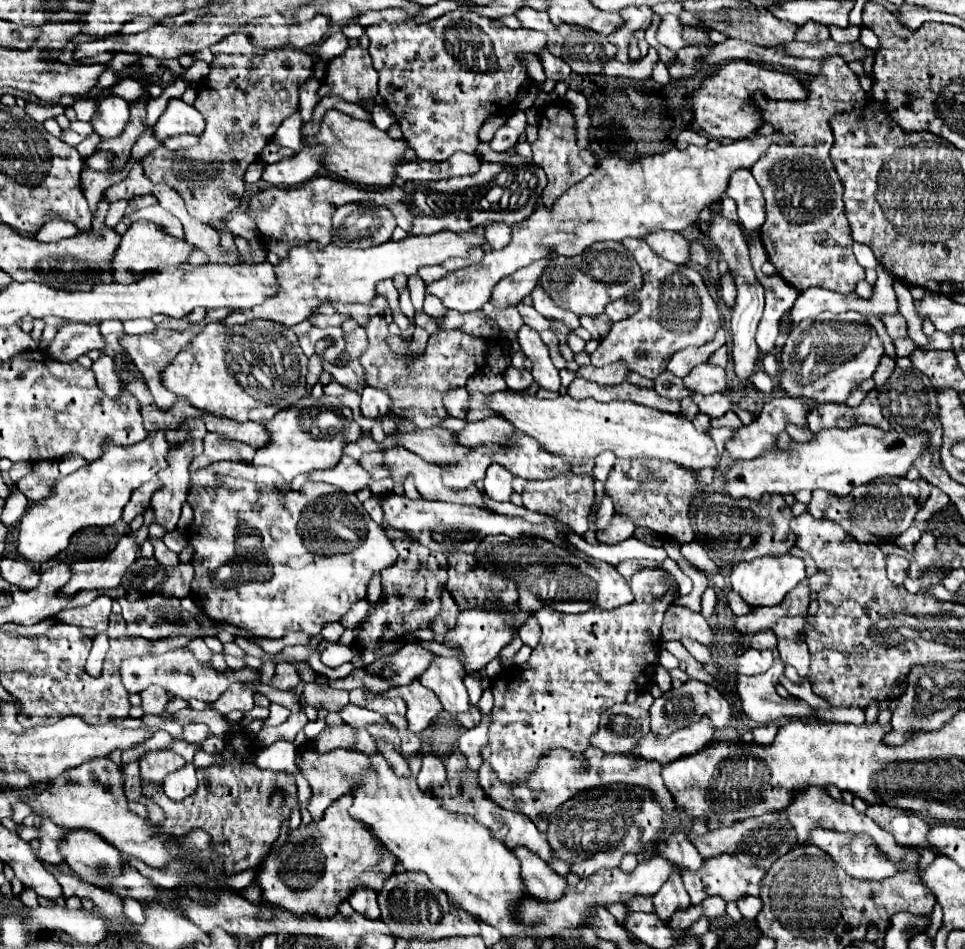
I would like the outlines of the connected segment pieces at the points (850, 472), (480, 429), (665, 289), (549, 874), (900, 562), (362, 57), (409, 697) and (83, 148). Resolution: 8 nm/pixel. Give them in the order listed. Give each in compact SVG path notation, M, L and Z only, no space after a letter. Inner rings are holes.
M858 425L852 429L822 429L814 433L814 439L808 443L790 443L788 451L764 451L750 461L736 461L730 465L728 475L724 479L724 493L734 499L750 499L758 501L766 493L788 495L798 489L826 489L834 495L850 495L852 485L866 485L872 479L890 475L904 477L908 467L922 457L928 449L926 435L908 435L888 431L884 433L872 425Z
M486 417L482 421L476 423L468 423L458 435L458 443L466 445L466 447L474 447L474 445L504 445L504 441L508 443L508 435L514 431L512 425L506 423L506 419L500 417Z
M624 239L622 243L628 251L634 253L634 259L638 261L644 275L644 287L626 295L626 301L638 303L640 309L630 319L612 325L610 333L598 343L598 349L590 355L590 363L594 367L604 367L624 361L630 371L640 373L648 379L656 379L662 371L666 371L666 363L676 351L688 345L704 345L712 341L722 319L698 271L684 265L674 265L654 255L654 251L642 239ZM682 299L702 299L700 321L690 319L692 311L686 309L686 303Z
M514 847L516 857L520 859L520 875L524 875L524 887L528 887L528 895L536 899L558 899L562 889L566 887L564 877L556 875L536 853L526 847Z
M888 555L886 557L886 569L888 569L888 579L896 585L902 585L904 577L908 575L906 573L908 561L904 557L898 557L898 555Z
M358 45L332 59L318 93L320 97L338 95L352 103L358 103L360 99L372 99L378 93L378 73L372 67L368 51Z
M414 679L406 687L390 689L388 693L384 693L384 697L400 697L406 701L408 705L406 721L408 721L408 731L412 733L424 731L430 725L430 721L442 713L440 699L436 699L436 695L428 691L418 679Z
M97 133L89 135L81 144L76 148L82 155L92 155L95 152L98 143L101 141L101 137Z

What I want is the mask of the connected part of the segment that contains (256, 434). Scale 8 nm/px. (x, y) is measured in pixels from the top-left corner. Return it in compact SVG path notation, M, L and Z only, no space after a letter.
M246 421L246 423L242 423L242 441L252 445L254 449L258 449L260 443L266 443L266 439L268 439L268 435L264 431L266 429L260 423Z

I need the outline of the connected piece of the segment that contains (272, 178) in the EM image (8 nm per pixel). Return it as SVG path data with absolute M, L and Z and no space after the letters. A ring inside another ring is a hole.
M320 147L314 149L304 149L302 153L294 155L292 159L282 159L278 163L266 165L262 179L270 185L280 185L280 187L294 187L300 183L306 183L308 179L318 175L318 169L322 167L318 157L320 157Z

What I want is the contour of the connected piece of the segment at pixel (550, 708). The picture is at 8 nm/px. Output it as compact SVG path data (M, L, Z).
M662 567L644 569L632 575L632 593L636 599L626 607L612 611L590 609L580 615L566 615L548 607L534 613L540 625L540 643L532 649L532 655L522 665L512 665L502 669L492 681L494 709L488 727L488 745L482 751L482 759L490 761L494 773L504 783L516 783L526 779L526 775L536 767L540 755L546 749L566 747L570 751L584 751L590 747L590 735L598 731L600 715L614 703L624 703L630 689L638 689L636 679L642 675L642 691L652 683L652 675L660 653L660 625L666 609L674 601L674 595L664 595L660 599L652 597L650 587L656 579L664 575Z

